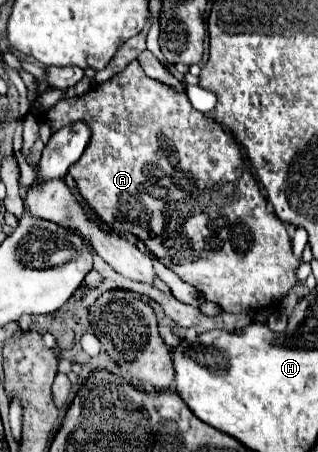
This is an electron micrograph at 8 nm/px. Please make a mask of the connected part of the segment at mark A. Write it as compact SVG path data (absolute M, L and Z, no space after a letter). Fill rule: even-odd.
M133 61L121 73L117 73L115 77L111 77L105 83L95 85L85 95L81 95L81 97L63 97L57 105L53 105L53 107L49 107L45 111L45 117L51 123L51 133L57 133L59 129L63 129L67 125L73 125L73 121L85 121L87 127L91 129L91 141L89 141L89 145L85 149L85 155L81 155L81 159L77 161L77 165L73 165L69 169L69 173L73 175L73 179L77 183L79 195L85 199L85 203L89 205L89 209L97 215L97 221L103 227L107 227L111 233L129 235L133 239L143 241L149 253L153 253L165 267L169 267L173 273L177 273L183 281L195 285L203 293L203 297L207 301L217 303L227 313L241 313L243 309L279 307L281 299L297 283L293 271L301 263L301 259L291 253L291 241L289 241L289 235L285 231L283 221L279 221L273 213L267 211L265 195L261 193L259 183L255 181L253 173L245 167L243 155L241 155L241 147L237 145L237 141L233 139L233 135L227 133L219 123L211 121L209 117L205 117L203 113L199 113L197 109L193 109L193 105L189 103L185 91L175 91L173 87L167 87L167 85L163 85L163 83L147 77L143 73L141 65L137 61Z

